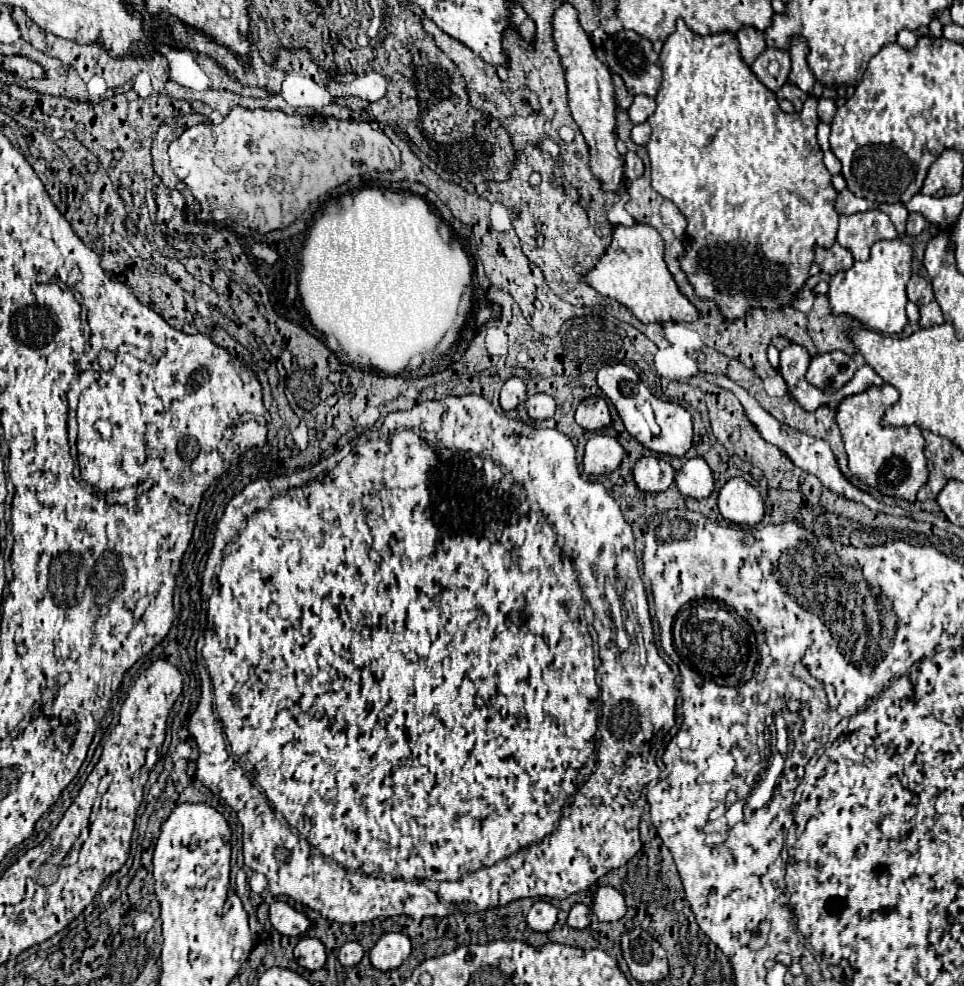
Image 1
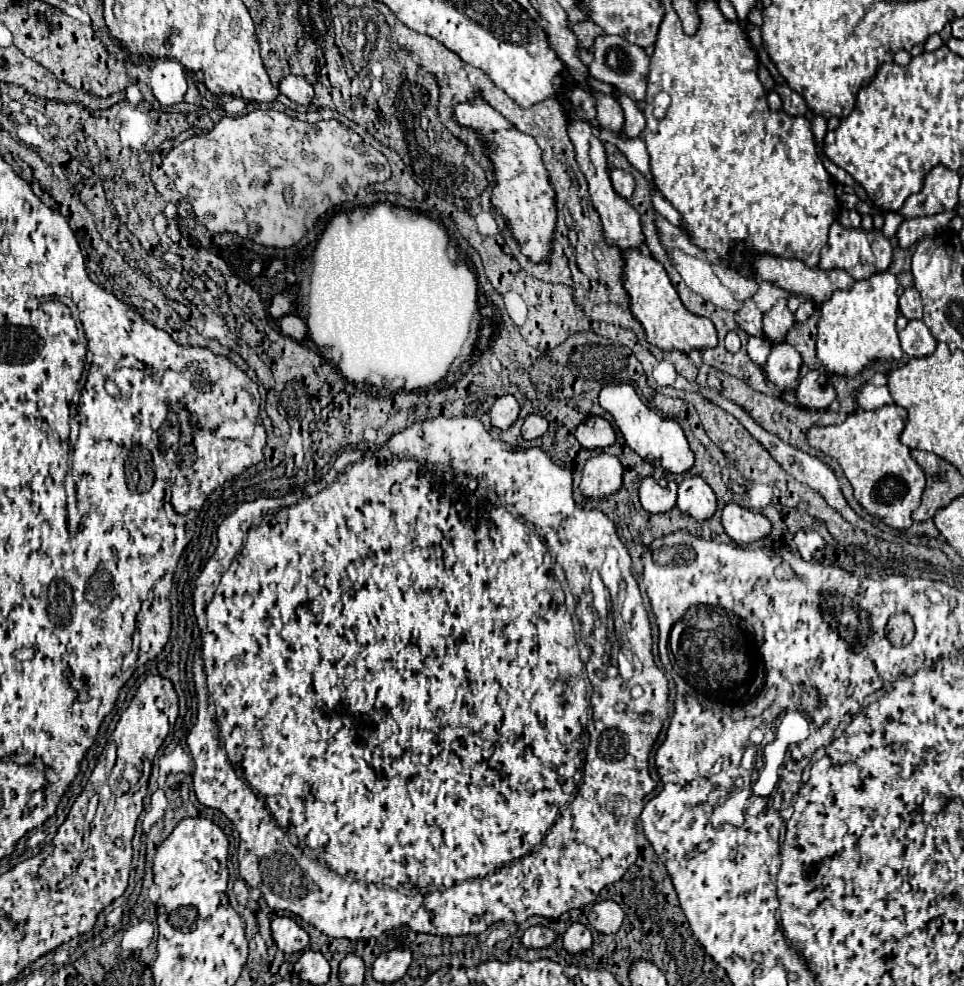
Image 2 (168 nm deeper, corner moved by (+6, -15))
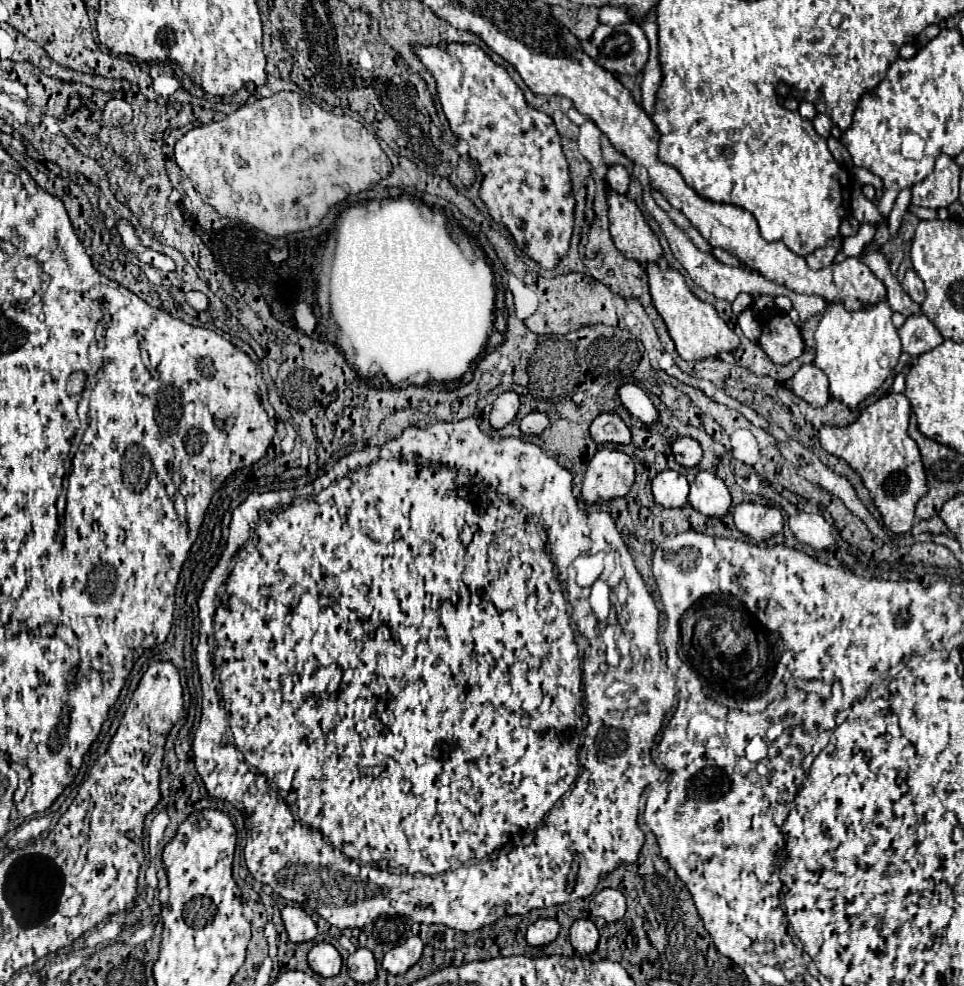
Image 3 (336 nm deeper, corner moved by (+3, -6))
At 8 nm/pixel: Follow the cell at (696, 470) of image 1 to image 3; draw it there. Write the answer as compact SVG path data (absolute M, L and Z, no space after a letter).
M701 471L691 483L689 503L707 517L723 517L731 507L731 493L723 479L709 471Z

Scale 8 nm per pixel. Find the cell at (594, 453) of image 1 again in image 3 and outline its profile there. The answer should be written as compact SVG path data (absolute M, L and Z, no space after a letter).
M601 449L587 465L581 497L587 505L625 497L635 481L635 467L627 453Z

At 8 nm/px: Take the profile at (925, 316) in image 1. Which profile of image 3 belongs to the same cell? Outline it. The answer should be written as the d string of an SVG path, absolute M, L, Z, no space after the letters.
M911 315L899 329L899 339L901 349L911 357L919 357L945 341L925 315Z

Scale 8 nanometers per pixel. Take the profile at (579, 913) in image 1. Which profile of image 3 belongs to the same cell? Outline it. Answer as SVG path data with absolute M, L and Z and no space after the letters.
M577 919L571 925L569 941L579 955L591 955L597 949L599 931L591 919Z

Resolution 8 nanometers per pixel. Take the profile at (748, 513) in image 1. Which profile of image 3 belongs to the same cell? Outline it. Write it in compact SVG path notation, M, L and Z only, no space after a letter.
M741 503L735 507L733 517L737 529L755 541L765 541L783 529L783 513L773 505Z

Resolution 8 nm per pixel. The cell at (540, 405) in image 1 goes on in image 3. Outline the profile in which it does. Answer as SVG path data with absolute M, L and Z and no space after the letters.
M539 411L527 413L519 421L519 429L521 429L523 435L541 435L547 427L549 427L549 419L547 419L545 413L539 413Z

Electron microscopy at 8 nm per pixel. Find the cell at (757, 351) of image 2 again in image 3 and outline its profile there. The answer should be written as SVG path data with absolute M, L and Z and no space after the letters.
M753 309L741 311L741 313L737 315L737 323L739 323L739 327L741 327L741 331L743 331L743 335L745 335L747 339L753 339L753 341L759 339L761 327L759 327L759 323L757 323L757 317L755 317Z

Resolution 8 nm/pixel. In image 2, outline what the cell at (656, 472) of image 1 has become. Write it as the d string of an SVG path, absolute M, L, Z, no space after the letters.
M644 478L640 482L640 502L642 508L650 514L660 514L668 512L676 504L676 482L668 478Z

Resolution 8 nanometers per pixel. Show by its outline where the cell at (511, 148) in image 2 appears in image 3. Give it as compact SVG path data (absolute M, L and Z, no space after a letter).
M443 43L443 45L411 45L417 59L437 81L437 97L441 101L443 113L449 121L453 135L459 141L467 141L469 157L479 163L483 173L479 197L487 205L489 215L495 223L501 223L513 235L517 247L537 261L543 269L555 269L561 259L565 259L571 231L573 231L573 209L575 199L571 195L569 163L561 149L561 137L553 119L527 105L523 91L509 77L503 65L497 65L483 47L469 43Z

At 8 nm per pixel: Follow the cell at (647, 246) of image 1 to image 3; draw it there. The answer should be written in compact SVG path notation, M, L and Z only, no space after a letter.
M649 263L647 265L647 277L649 277L653 305L659 311L659 315L663 317L681 359L703 361L703 359L717 357L719 353L733 353L735 349L739 349L741 341L733 333L733 329L727 327L727 323L719 317L719 313L715 311L713 305L697 299L689 291L689 287L687 287L687 283L679 271L671 269L671 267L665 269L665 267L659 267L655 263Z

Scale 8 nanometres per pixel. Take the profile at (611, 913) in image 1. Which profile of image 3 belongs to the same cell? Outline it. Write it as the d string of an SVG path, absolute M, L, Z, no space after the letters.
M601 889L589 903L593 917L603 917L607 923L619 921L625 915L625 897L617 889Z

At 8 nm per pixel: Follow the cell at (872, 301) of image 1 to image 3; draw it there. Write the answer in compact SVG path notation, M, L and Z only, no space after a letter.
M885 301L853 313L845 311L843 305L831 303L815 331L815 343L817 355L813 363L827 375L831 397L845 403L851 411L883 385L901 355L901 341Z

